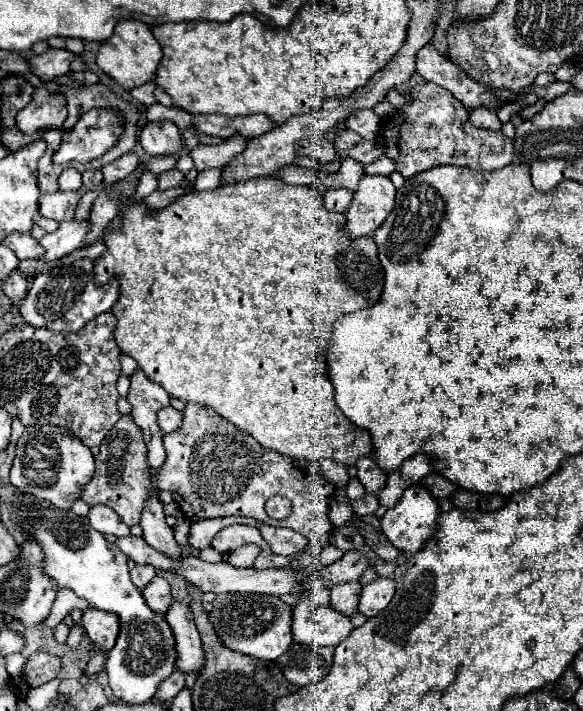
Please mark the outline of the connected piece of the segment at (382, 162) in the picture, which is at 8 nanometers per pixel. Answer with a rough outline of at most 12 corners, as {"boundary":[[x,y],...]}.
{"boundary":[[386,155],[366,166],[366,174],[389,177],[395,162]]}

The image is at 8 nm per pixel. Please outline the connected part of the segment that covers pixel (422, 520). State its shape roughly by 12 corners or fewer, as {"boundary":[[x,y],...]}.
{"boundary":[[422,484],[384,514],[382,530],[402,552],[436,534],[438,500]]}

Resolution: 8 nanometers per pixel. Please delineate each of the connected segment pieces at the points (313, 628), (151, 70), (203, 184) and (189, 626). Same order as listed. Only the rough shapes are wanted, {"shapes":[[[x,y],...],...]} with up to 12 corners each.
{"shapes":[[[306,600],[294,606],[296,642],[338,646],[350,616]],[[118,22],[96,64],[126,90],[154,80],[162,48],[150,26]],[[222,169],[199,172],[197,191],[213,190],[220,184]],[[172,600],[166,620],[182,672],[198,672],[204,652],[190,606]]]}

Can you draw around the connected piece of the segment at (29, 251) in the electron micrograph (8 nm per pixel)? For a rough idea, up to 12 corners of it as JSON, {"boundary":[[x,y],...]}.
{"boundary":[[12,232],[4,246],[20,260],[42,258],[46,252],[30,234]]}

